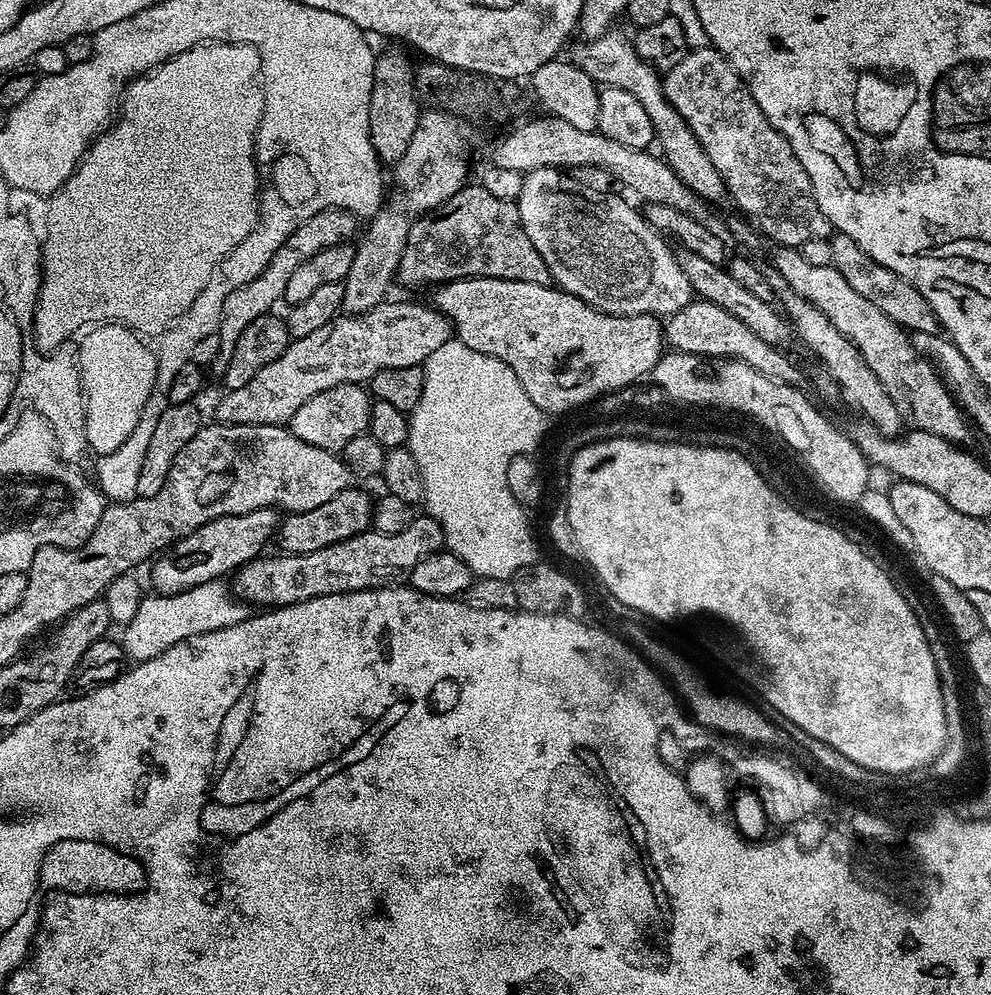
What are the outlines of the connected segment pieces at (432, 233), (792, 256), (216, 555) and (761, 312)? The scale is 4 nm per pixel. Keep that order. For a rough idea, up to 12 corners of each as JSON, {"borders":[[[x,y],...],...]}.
{"borders":[[[465,186],[413,219],[395,279],[553,283],[515,203]],[[780,246],[794,294],[858,348],[915,431],[974,432],[909,333],[831,264]],[[277,509],[214,518],[151,565],[165,596],[220,580],[273,543]],[[681,251],[693,293],[730,310],[762,342],[794,329],[775,303],[738,286],[727,267]]]}

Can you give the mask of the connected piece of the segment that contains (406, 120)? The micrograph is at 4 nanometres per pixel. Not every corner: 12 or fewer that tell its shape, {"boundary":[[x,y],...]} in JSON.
{"boundary":[[400,52],[377,55],[370,142],[395,165],[422,107],[418,76]]}

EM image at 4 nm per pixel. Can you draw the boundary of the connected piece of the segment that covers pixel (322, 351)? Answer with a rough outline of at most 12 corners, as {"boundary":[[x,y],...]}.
{"boundary":[[385,302],[295,337],[224,392],[222,424],[287,425],[302,402],[423,365],[452,324]]}

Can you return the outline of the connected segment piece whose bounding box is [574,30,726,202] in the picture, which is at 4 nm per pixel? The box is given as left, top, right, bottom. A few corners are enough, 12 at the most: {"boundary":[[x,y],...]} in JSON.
{"boundary":[[616,31],[578,45],[597,85],[630,90],[650,114],[677,178],[703,200],[725,199],[661,73]]}

